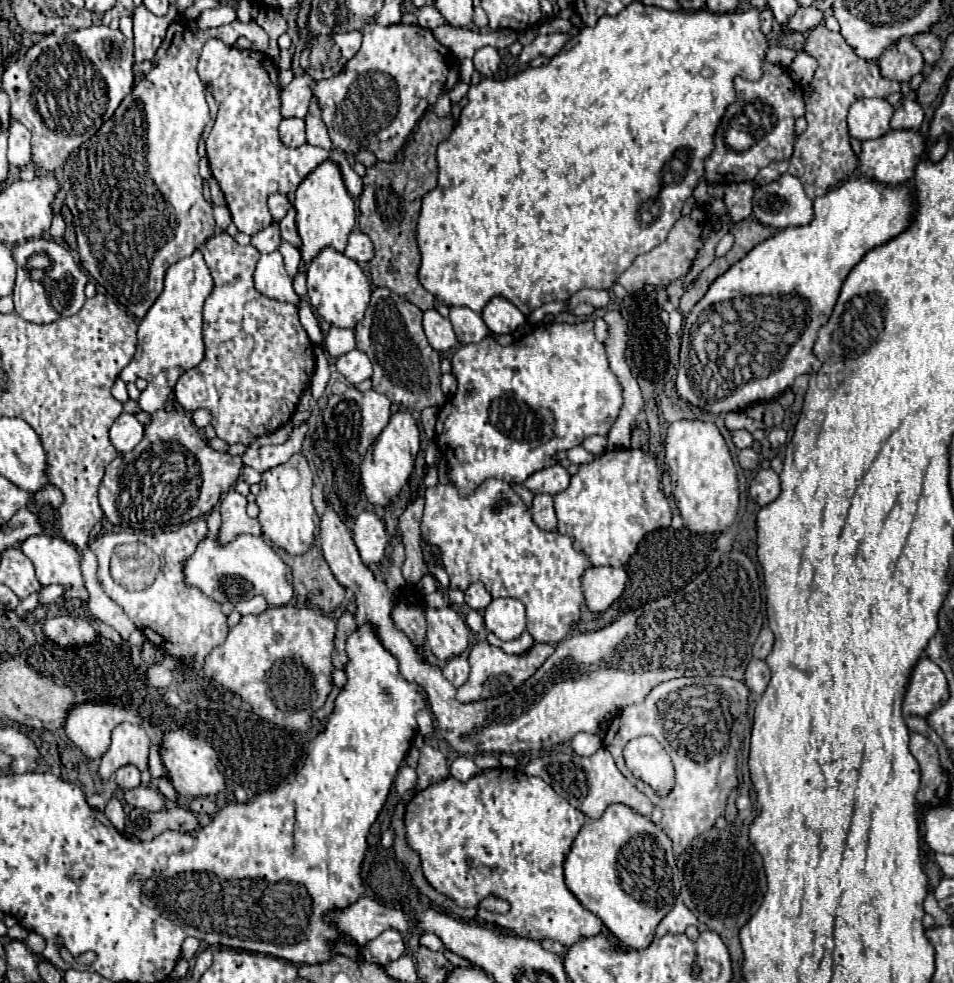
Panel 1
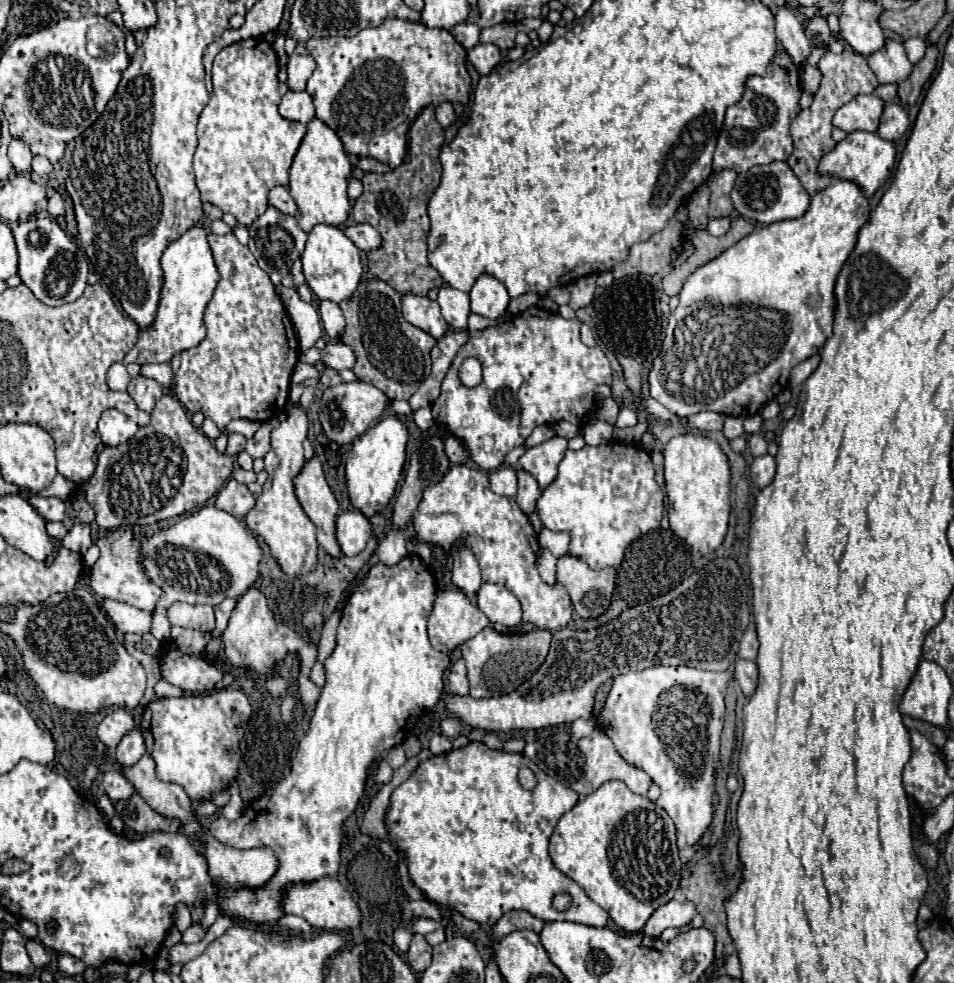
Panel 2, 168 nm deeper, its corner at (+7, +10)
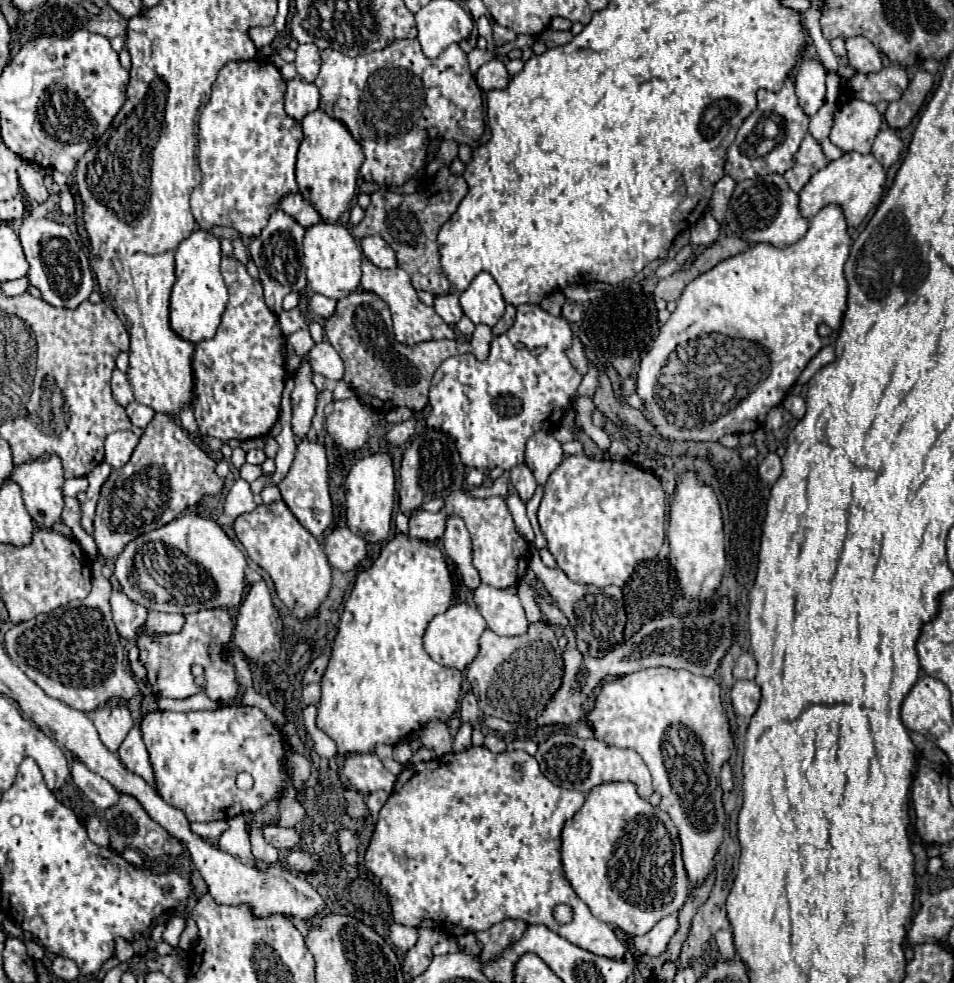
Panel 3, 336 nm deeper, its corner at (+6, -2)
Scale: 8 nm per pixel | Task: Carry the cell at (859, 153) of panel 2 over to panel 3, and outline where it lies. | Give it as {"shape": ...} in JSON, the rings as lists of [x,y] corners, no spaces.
{"shape":[[[846,152],[838,160],[832,160],[826,168],[818,170],[800,192],[800,212],[804,218],[814,216],[826,204],[838,204],[844,210],[848,226],[858,226],[866,214],[878,206],[886,188],[886,170],[872,154]]]}

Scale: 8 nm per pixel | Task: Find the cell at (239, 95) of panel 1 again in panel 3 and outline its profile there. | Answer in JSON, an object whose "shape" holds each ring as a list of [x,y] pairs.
{"shape":[[[260,58],[228,62],[218,70],[212,86],[210,102],[206,104],[198,124],[198,164],[202,170],[202,182],[192,192],[194,218],[202,230],[212,226],[232,226],[242,236],[254,238],[268,224],[268,216],[278,210],[284,196],[296,194],[298,186],[294,180],[296,152],[302,142],[302,128],[296,120],[284,112],[286,80],[280,70]]]}

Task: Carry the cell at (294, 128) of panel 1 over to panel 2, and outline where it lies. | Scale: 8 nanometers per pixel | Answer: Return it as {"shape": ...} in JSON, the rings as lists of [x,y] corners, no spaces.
{"shape":[[[287,92],[279,104],[279,114],[287,120],[295,120],[295,122],[303,122],[307,124],[313,116],[315,116],[315,108],[311,102],[311,96],[307,96],[307,92]]]}

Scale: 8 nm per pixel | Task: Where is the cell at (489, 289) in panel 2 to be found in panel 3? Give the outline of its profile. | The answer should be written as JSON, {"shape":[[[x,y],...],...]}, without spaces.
{"shape":[[[480,272],[462,292],[460,306],[474,324],[494,326],[504,314],[502,292],[488,272]]]}

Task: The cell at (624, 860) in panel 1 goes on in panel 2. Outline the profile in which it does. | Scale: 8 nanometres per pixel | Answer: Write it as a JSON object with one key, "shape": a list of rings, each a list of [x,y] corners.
{"shape":[[[621,780],[603,784],[599,790],[579,800],[569,812],[561,816],[551,834],[549,854],[555,866],[573,878],[587,892],[587,896],[605,912],[609,912],[615,924],[627,932],[639,932],[649,916],[673,898],[679,888],[679,874],[683,868],[671,816],[649,798],[633,794]]]}

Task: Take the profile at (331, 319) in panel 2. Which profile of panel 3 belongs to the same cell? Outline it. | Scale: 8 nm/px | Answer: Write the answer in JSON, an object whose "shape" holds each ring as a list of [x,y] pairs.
{"shape":[[[314,294],[310,298],[310,308],[314,310],[314,314],[322,316],[322,318],[330,318],[336,310],[336,302],[334,300],[328,300],[326,296],[320,296],[320,294]]]}

